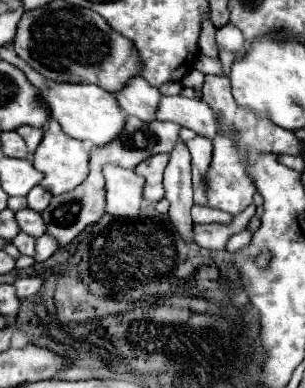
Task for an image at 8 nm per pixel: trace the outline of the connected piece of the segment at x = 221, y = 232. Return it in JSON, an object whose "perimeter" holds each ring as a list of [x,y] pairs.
{"perimeter":[[[233,219],[231,225],[219,225],[219,223],[209,223],[209,225],[193,225],[193,233],[195,233],[195,243],[201,245],[203,249],[225,249],[227,239],[245,229],[247,219]]]}

